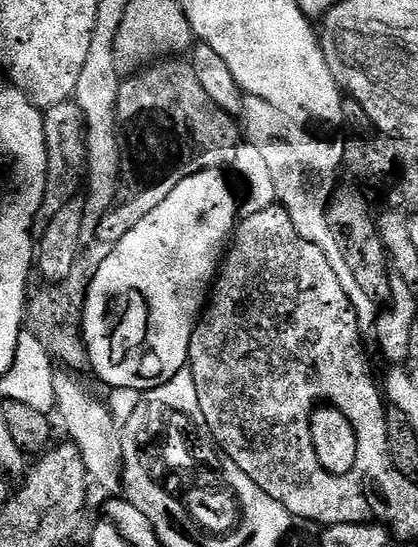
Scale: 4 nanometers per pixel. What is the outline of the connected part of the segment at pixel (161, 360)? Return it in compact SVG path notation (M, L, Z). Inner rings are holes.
M211 168L178 182L178 186L174 186L174 190L170 194L166 194L166 198L162 202L158 202L158 206L154 206L154 210L150 210L150 214L146 214L146 218L142 218L142 222L138 222L138 226L134 226L134 230L130 230L130 234L126 234L126 238L122 238L117 244L111 245L107 249L108 257L97 266L96 273L93 274L92 281L88 284L84 304L82 300L82 335L90 354L91 371L93 373L96 371L97 378L102 383L108 384L109 389L129 388L138 390L142 394L150 392L152 389L161 388L163 384L170 382L170 378L177 376L187 365L190 338L196 329L197 320L200 319L206 307L210 289L219 273L226 249L229 247L234 229L238 224L238 196L236 192L232 193L232 188L228 185L224 174L223 171Z

